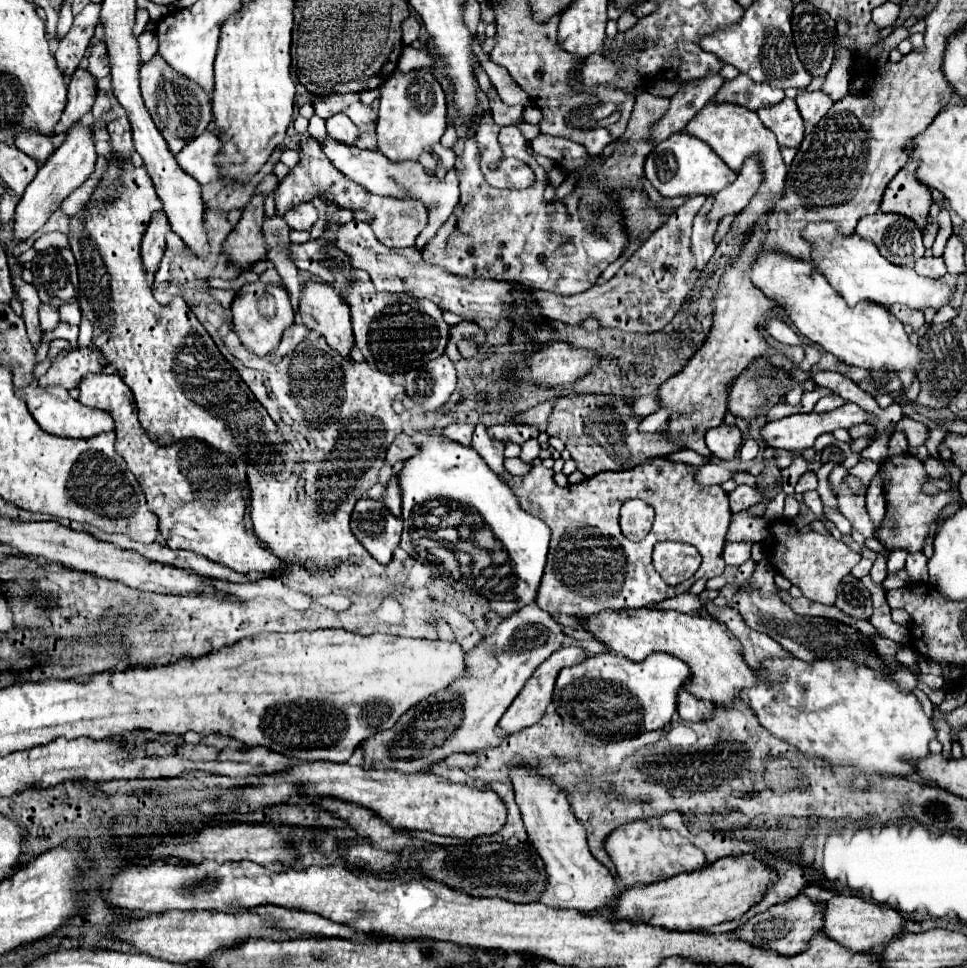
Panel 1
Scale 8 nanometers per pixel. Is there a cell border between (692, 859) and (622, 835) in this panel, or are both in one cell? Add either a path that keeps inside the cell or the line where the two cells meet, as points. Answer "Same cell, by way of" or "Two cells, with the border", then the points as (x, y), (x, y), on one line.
Same cell, by way of (629, 842)

